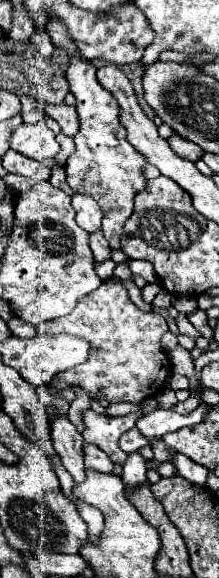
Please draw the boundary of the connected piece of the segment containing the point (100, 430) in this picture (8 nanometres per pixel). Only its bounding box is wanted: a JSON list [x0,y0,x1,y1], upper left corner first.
[83,397,159,465]

